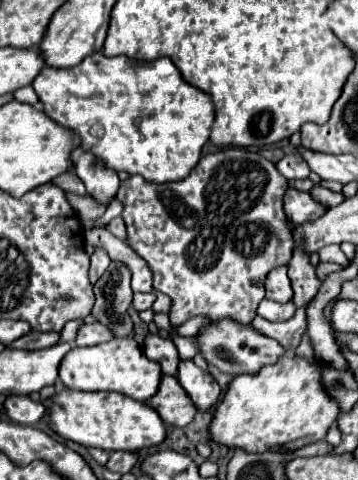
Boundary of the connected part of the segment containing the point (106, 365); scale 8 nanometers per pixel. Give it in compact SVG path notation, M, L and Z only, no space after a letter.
M113 339L93 347L73 347L61 363L59 379L75 391L117 391L137 401L147 401L153 397L161 383L161 367L157 361L145 357L141 345L131 339Z

